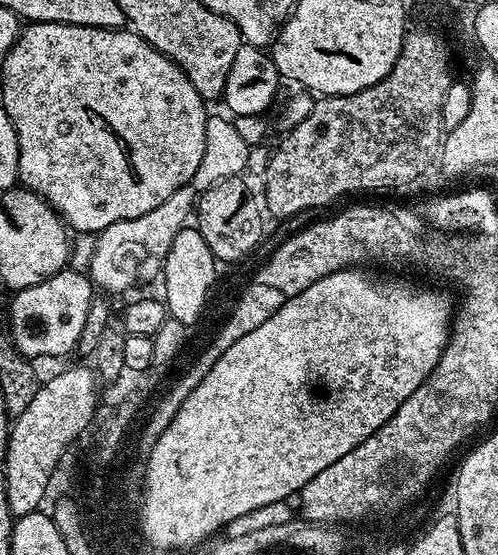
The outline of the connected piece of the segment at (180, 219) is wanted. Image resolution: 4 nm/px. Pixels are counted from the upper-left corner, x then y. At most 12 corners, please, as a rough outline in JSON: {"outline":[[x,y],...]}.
{"outline":[[194,188],[98,232],[94,288],[121,295],[164,270]]}

